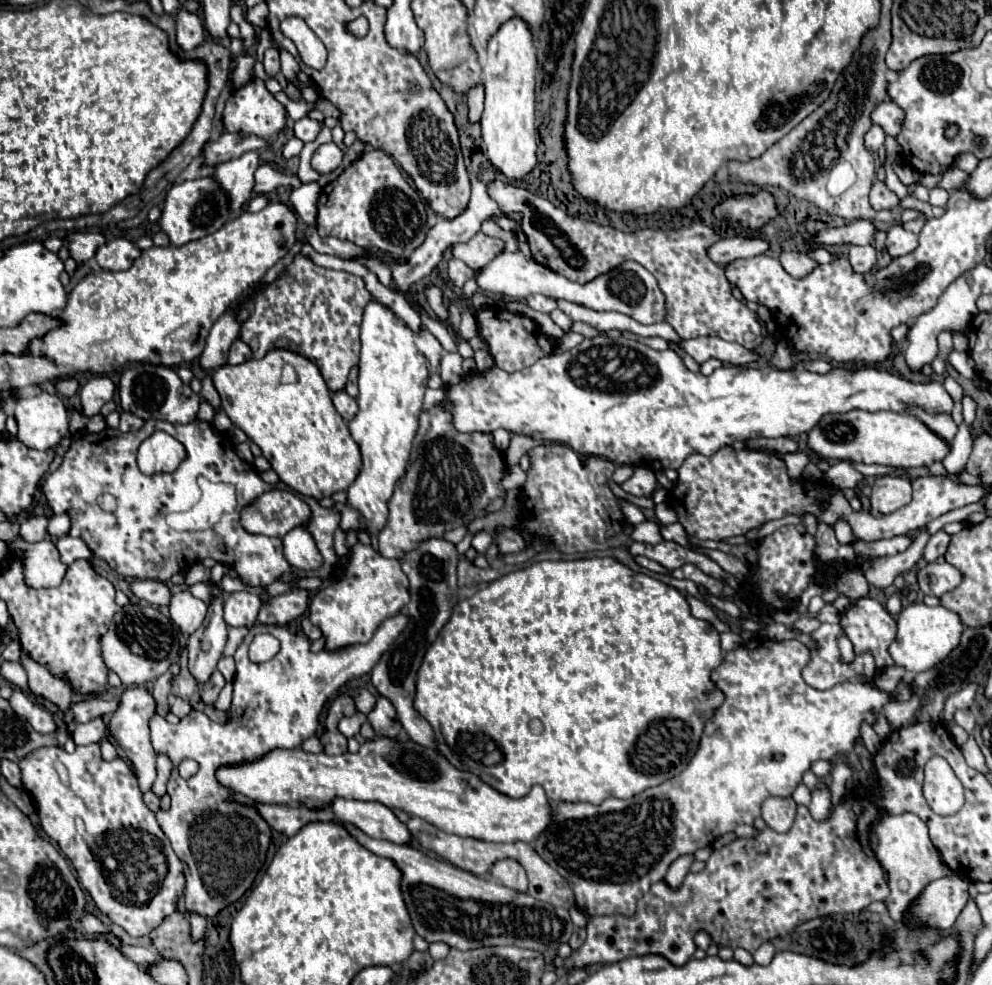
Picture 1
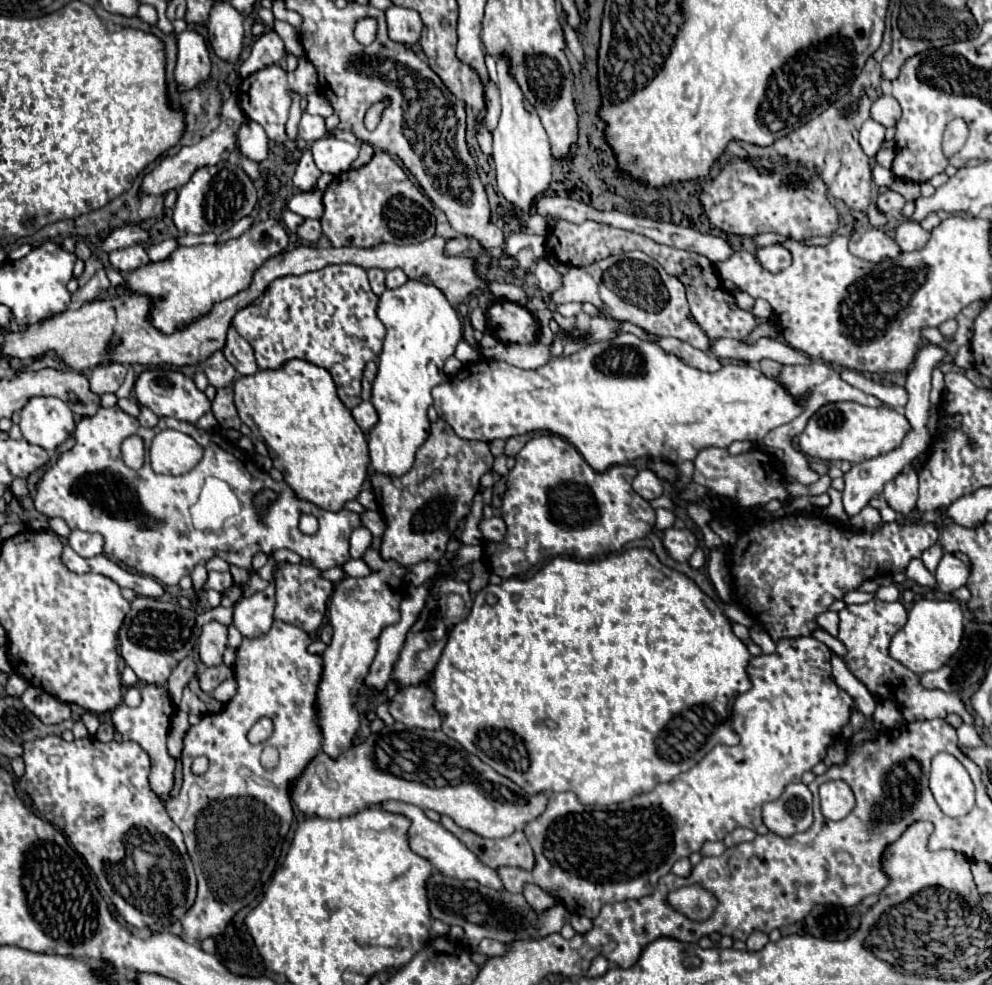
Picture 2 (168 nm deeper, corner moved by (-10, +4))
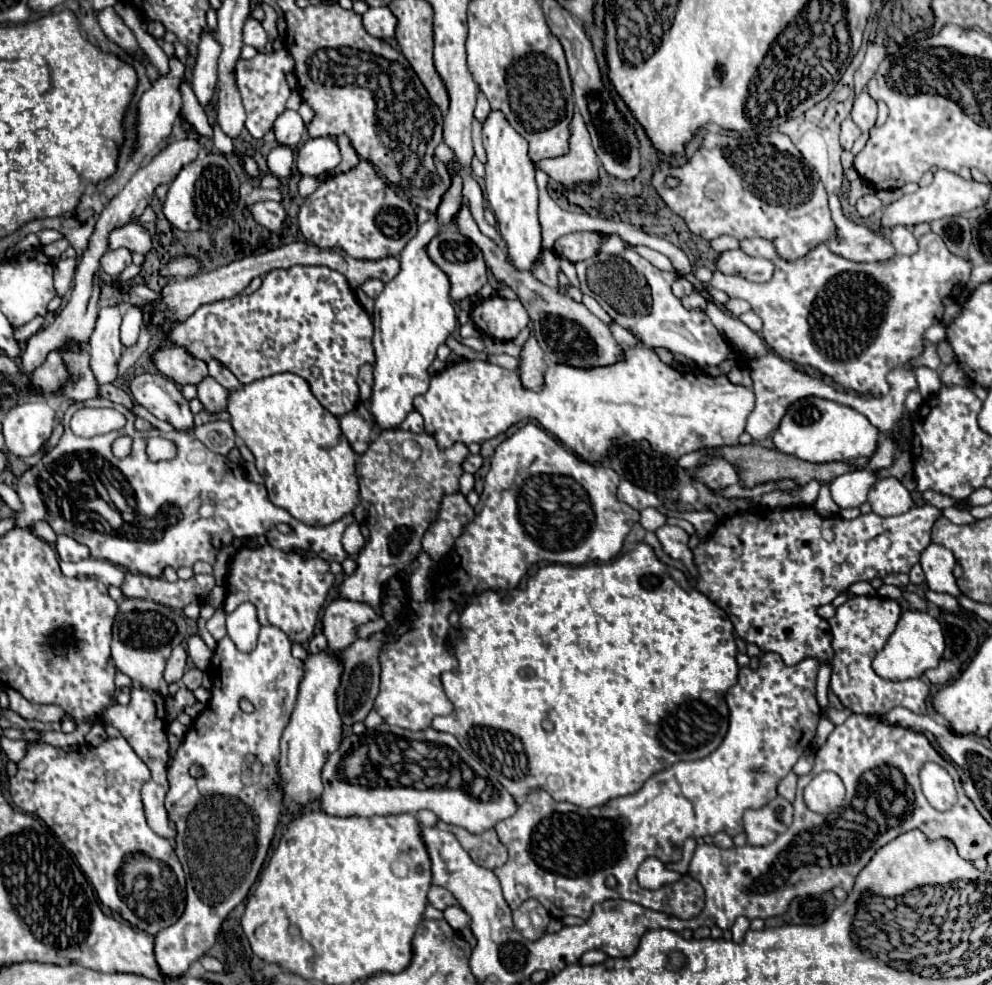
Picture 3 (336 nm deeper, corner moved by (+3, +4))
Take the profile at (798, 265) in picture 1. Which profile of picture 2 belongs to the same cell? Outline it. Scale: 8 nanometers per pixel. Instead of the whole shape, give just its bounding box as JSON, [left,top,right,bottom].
[756,245,792,273]

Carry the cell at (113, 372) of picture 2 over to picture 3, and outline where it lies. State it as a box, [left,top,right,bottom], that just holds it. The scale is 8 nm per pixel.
[89,305,121,385]

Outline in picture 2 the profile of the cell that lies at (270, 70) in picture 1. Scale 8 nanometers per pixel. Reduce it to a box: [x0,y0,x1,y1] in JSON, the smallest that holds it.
[240,31,286,77]

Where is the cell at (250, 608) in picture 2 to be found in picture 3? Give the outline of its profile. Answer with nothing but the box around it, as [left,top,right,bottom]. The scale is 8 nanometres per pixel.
[227,603,259,653]

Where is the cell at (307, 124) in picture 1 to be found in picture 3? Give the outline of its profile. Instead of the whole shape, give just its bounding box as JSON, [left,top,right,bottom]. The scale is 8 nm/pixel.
[273,111,307,147]

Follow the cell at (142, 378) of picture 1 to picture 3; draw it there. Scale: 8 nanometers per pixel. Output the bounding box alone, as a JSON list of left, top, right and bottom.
[129,373,193,431]

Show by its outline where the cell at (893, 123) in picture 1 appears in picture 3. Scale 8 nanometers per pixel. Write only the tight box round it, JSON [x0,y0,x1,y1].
[851,91,877,131]

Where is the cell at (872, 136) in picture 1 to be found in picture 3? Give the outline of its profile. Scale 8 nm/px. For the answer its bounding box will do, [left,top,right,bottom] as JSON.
[841,119,861,151]

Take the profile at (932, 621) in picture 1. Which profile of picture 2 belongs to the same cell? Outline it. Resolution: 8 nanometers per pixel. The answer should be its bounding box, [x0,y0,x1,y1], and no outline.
[890,599,962,675]

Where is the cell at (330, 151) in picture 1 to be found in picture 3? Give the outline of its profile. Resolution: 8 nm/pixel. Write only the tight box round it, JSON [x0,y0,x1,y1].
[297,137,341,175]

